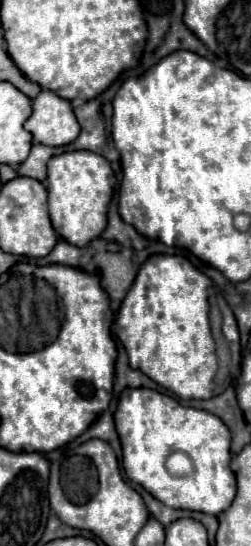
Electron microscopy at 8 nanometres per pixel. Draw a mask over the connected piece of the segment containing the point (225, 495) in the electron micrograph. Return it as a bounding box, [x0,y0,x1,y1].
[115,387,235,515]

